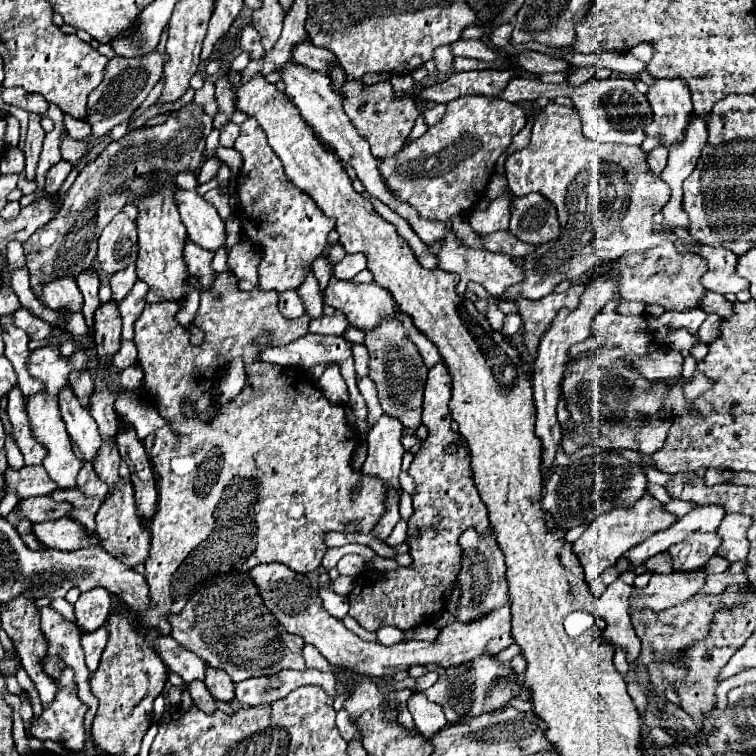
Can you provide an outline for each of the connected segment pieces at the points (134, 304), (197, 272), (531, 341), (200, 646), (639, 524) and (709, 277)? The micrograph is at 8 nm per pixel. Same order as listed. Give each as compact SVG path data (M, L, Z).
M136 281L128 297L118 305L120 315L122 315L122 339L132 339L134 337L134 321L140 317L142 309L146 307L146 293L148 285L144 281Z
M186 239L184 243L184 261L188 265L188 273L198 277L202 281L202 287L210 287L210 281L214 279L214 271L210 267L210 261L212 261L214 253L212 251L206 251L198 245L194 245L190 239Z
M576 283L564 293L550 293L538 301L526 301L526 297L522 297L522 301L512 301L518 307L518 313L522 313L522 337L532 357L538 353L540 339L550 327L550 319L560 309L576 309L580 305L584 289L584 283Z
M248 575L238 577L214 577L204 587L200 587L194 597L186 603L186 607L176 615L168 615L168 623L172 627L172 637L188 651L196 653L200 659L204 659L208 665L216 669L224 669L234 683L248 679L248 677L260 677L260 675L272 675L280 669L306 669L302 659L302 645L304 641L298 635L286 633L280 623L274 619L272 613L264 607L262 599L258 597L258 589L250 581Z
M644 493L634 505L630 507L614 507L608 513L602 513L588 529L582 533L578 541L574 541L574 553L578 555L578 561L584 569L586 583L592 583L604 569L614 565L626 551L630 551L634 545L646 541L652 533L666 529L676 523L676 515L668 513L660 501L656 501L650 493Z
M700 247L698 251L706 261L708 261L708 271L702 277L702 285L708 291L726 295L726 293L738 293L748 289L748 281L738 277L736 273L736 265L738 265L738 257L724 249L724 247Z

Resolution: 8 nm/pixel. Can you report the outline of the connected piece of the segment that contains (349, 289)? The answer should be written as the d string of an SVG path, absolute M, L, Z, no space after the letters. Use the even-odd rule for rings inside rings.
M330 273L330 281L328 281L328 287L324 289L324 303L326 305L330 305L330 307L334 307L334 309L338 309L338 311L342 311L344 315L346 315L346 319L348 319L348 323L350 323L350 327L356 327L356 329L364 329L364 331L370 331L370 329L374 329L374 327L378 327L378 323L380 321L384 321L384 319L398 319L400 323L402 323L402 327L406 329L406 335L410 335L410 341L414 341L414 345L416 345L416 349L418 349L418 353L422 355L422 359L424 359L424 363L428 365L428 367L432 367L434 363L438 363L438 361L442 361L442 357L440 357L440 353L438 353L438 349L414 327L414 323L412 323L412 317L408 315L408 313L404 313L404 311L400 311L398 307L396 307L396 301L394 301L394 297L386 291L386 289L382 289L382 287L378 287L376 283L370 283L370 285L364 285L364 283L354 283L354 281L338 281L332 273Z

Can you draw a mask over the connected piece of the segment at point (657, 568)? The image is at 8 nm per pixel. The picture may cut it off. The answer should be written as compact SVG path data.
M668 551L650 557L644 565L646 565L646 569L648 569L650 573L670 573L670 571L674 571L674 569L672 569L672 561L670 561Z

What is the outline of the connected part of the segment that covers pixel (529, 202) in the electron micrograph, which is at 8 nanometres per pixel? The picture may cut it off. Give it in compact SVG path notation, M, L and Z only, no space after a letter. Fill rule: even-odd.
M540 193L514 197L510 233L530 245L542 245L556 239L560 233L556 207Z

